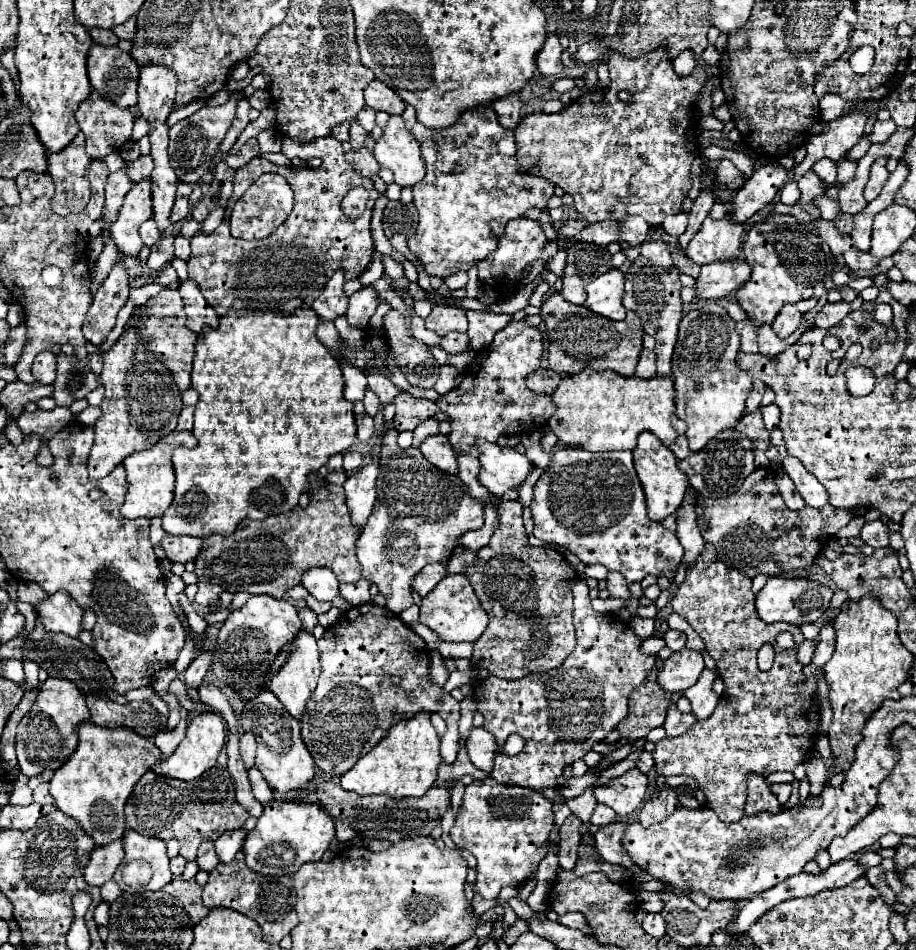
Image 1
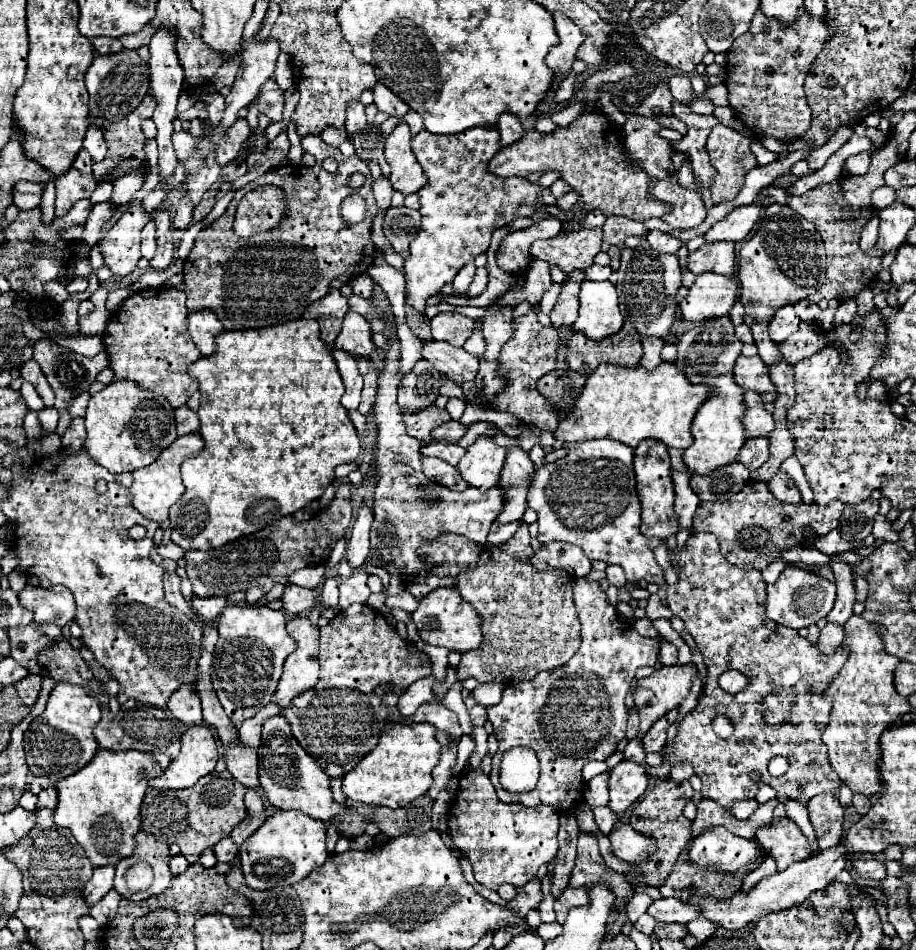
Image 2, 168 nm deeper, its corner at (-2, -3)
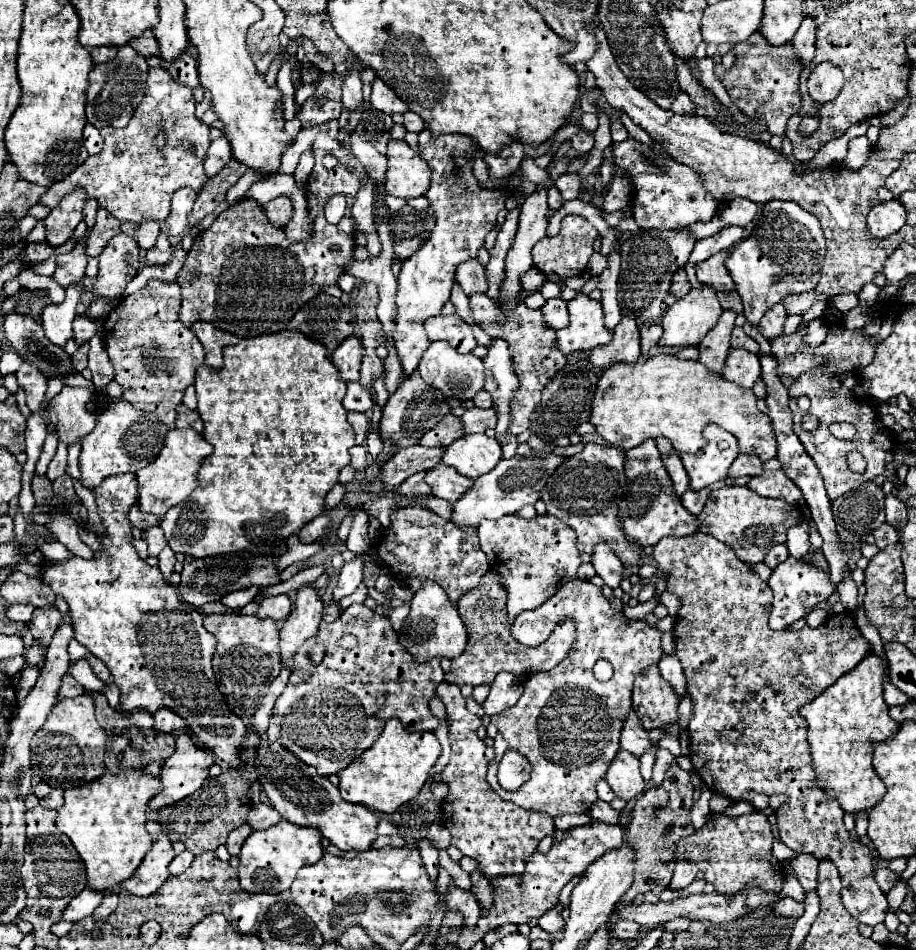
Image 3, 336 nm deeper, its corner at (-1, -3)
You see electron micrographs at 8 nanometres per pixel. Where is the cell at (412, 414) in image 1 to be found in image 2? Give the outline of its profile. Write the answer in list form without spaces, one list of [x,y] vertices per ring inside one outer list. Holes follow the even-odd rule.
[[[430,407],[418,413],[404,413],[408,435],[422,443],[428,443],[432,439],[432,429],[436,429],[436,425],[442,425],[446,421],[450,421],[448,411],[438,409],[438,407]]]

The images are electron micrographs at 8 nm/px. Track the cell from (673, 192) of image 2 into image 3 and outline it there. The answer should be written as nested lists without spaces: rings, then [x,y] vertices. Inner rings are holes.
[[[627,139],[623,143],[613,143],[615,165],[631,173],[635,183],[633,199],[633,219],[643,229],[683,229],[693,223],[707,223],[717,211],[717,201],[699,185],[697,173],[677,161],[665,159],[647,145]]]

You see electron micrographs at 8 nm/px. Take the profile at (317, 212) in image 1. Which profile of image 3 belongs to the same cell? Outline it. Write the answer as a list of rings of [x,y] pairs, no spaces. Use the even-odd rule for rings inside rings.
[[[335,151],[337,157],[337,167],[335,169],[325,169],[321,159],[317,157],[315,167],[309,175],[309,179],[303,185],[305,197],[307,197],[307,211],[309,215],[319,215],[319,221],[313,223],[313,233],[309,239],[295,243],[289,241],[285,235],[285,227],[275,227],[267,219],[263,205],[255,199],[241,199],[229,209],[225,209],[209,229],[201,231],[187,253],[185,265],[177,275],[177,283],[181,287],[183,303],[179,311],[179,319],[191,327],[195,321],[209,321],[215,327],[229,331],[241,339],[245,337],[255,337],[263,333],[277,333],[287,327],[291,317],[301,309],[309,299],[313,299],[317,293],[321,293],[323,285],[337,285],[337,279],[347,271],[347,265],[355,261],[355,219],[351,215],[351,205],[357,195],[357,191],[363,187],[363,177],[365,177],[365,167],[359,163],[357,157],[353,157],[347,151]],[[335,193],[345,193],[347,197],[347,211],[341,219],[339,225],[331,225],[325,221],[323,207],[325,203],[335,195]]]

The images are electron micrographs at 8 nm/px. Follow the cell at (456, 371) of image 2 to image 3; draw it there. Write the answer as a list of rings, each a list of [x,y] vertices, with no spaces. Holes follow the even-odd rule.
[[[433,341],[427,347],[419,361],[419,373],[429,385],[439,389],[445,397],[455,397],[459,401],[473,399],[475,393],[483,389],[483,361],[471,353],[469,355],[455,353],[455,349],[451,349],[451,345],[447,345],[445,341]]]

